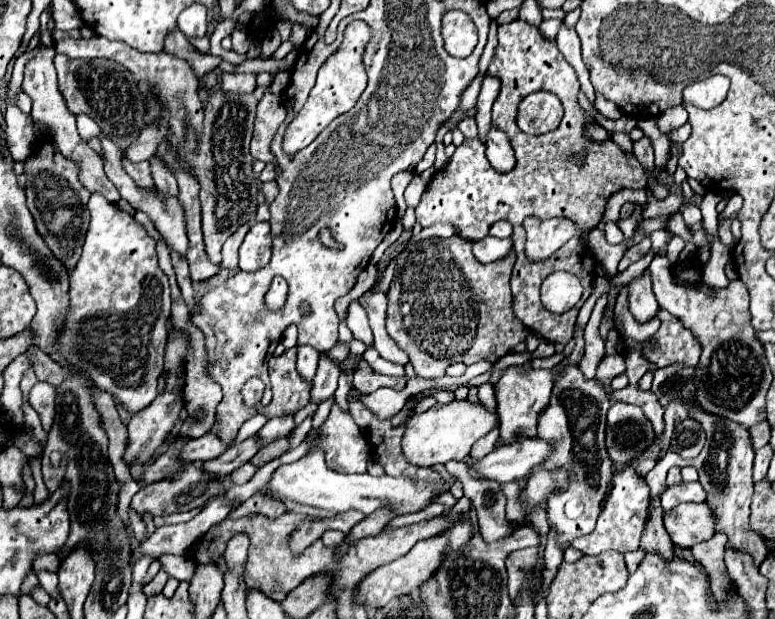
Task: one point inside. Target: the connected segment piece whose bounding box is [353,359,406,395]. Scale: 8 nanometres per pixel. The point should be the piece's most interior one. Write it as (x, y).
(367, 380)

